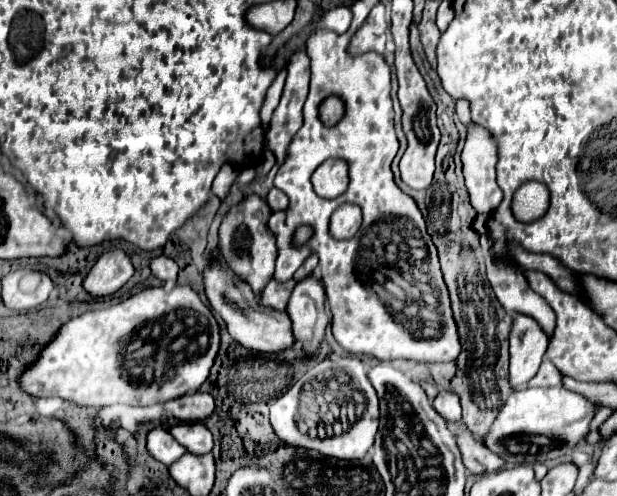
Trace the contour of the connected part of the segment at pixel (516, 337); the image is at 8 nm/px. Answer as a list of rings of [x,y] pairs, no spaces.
[[[518,315],[510,333],[510,385],[526,385],[536,373],[546,353],[548,335],[542,327],[526,315]]]

